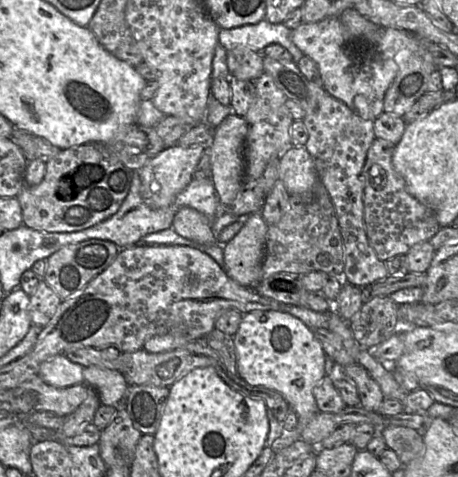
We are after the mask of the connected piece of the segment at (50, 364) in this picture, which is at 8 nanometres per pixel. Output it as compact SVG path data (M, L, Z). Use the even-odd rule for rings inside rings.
M58 354L41 363L37 376L56 388L70 387L84 383L83 368L70 361L65 354Z

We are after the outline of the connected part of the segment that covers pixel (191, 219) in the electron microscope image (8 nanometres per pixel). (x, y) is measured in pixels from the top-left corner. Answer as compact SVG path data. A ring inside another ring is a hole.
M180 208L174 217L172 228L180 236L199 245L219 244L213 234L211 221L194 208Z

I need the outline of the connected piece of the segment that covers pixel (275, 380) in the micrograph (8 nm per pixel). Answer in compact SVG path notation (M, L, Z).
M256 310L243 314L233 336L237 358L237 374L253 386L264 386L281 394L297 415L297 427L274 441L274 453L300 439L300 433L319 411L313 389L326 376L326 354L319 341L300 319L276 310Z

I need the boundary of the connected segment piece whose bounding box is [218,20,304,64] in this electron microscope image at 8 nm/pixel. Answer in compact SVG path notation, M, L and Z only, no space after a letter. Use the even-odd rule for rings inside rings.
M267 20L230 29L221 28L218 42L227 51L244 47L259 53L270 44L280 44L288 50L296 64L304 55L292 42L291 29L285 27L283 23L273 24Z

